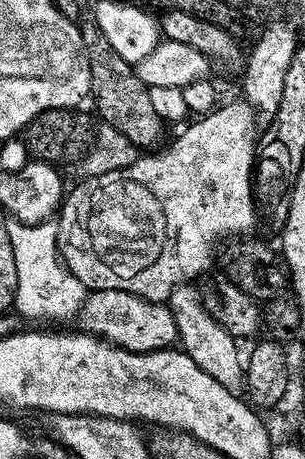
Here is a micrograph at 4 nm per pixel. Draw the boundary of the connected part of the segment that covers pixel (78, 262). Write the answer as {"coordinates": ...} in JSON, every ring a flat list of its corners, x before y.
{"coordinates":[[244,99,237,100,230,101,227,105,226,102,219,104,218,108,214,109,211,113,199,116,197,119,194,119,194,122,191,120,185,126,187,129,163,153,154,153,151,157,139,155,126,169,108,171,95,177,87,176,85,178,86,181,80,182,71,193,69,190,65,194,60,206,60,212,56,217,58,253,62,257,62,262,68,267,68,271,72,271,72,275,76,275,76,279,80,279,80,283,84,283,87,290,115,289,116,291,128,291,132,295,142,297,145,301,166,303,176,286,187,279,194,279,197,273,204,272,213,261,215,264,216,253,214,257,214,248,217,247,218,240,221,237,226,237,225,239,238,239,243,235,249,234,246,232,253,227,254,217,256,218,254,187,252,184,252,174,256,160,256,137,254,133,256,110]]}

